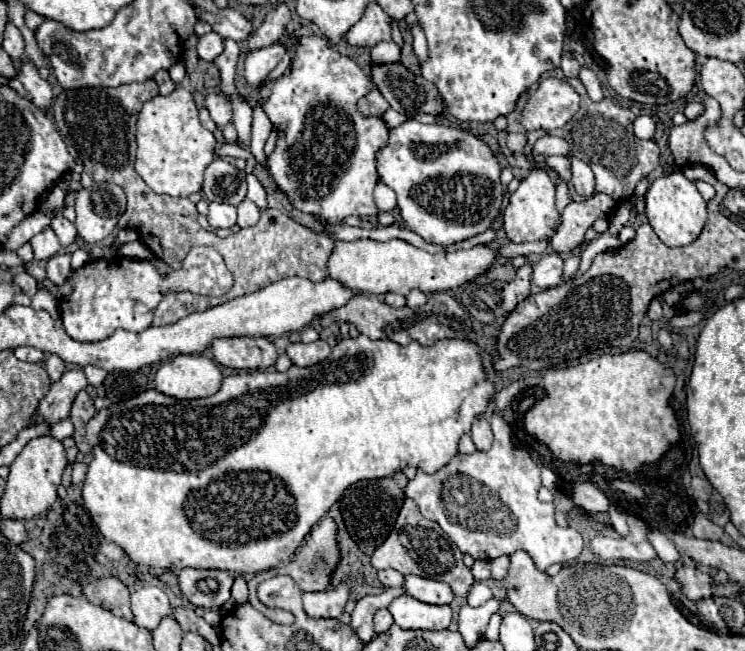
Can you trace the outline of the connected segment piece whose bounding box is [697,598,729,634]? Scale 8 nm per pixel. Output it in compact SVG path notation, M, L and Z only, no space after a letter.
M712 598L702 599L697 604L699 613L711 624L718 633L728 633L729 628L720 615L719 609Z

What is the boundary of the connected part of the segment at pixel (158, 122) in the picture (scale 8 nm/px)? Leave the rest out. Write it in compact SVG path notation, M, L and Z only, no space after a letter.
M177 86L167 96L147 100L137 118L137 160L135 170L145 184L167 196L189 196L203 186L203 172L215 158L215 136L205 130L197 118L193 94Z

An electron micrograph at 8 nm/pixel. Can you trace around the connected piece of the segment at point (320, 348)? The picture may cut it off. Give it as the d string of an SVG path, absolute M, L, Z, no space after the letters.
M317 340L311 344L289 344L287 346L287 356L295 366L315 366L317 362L325 360L331 354L331 348L325 340Z

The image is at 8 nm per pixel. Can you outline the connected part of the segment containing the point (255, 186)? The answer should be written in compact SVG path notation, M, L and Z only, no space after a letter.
M255 174L247 176L247 184L249 184L249 192L247 192L247 200L255 202L259 210L267 210L267 194L263 190L263 184L257 180Z

